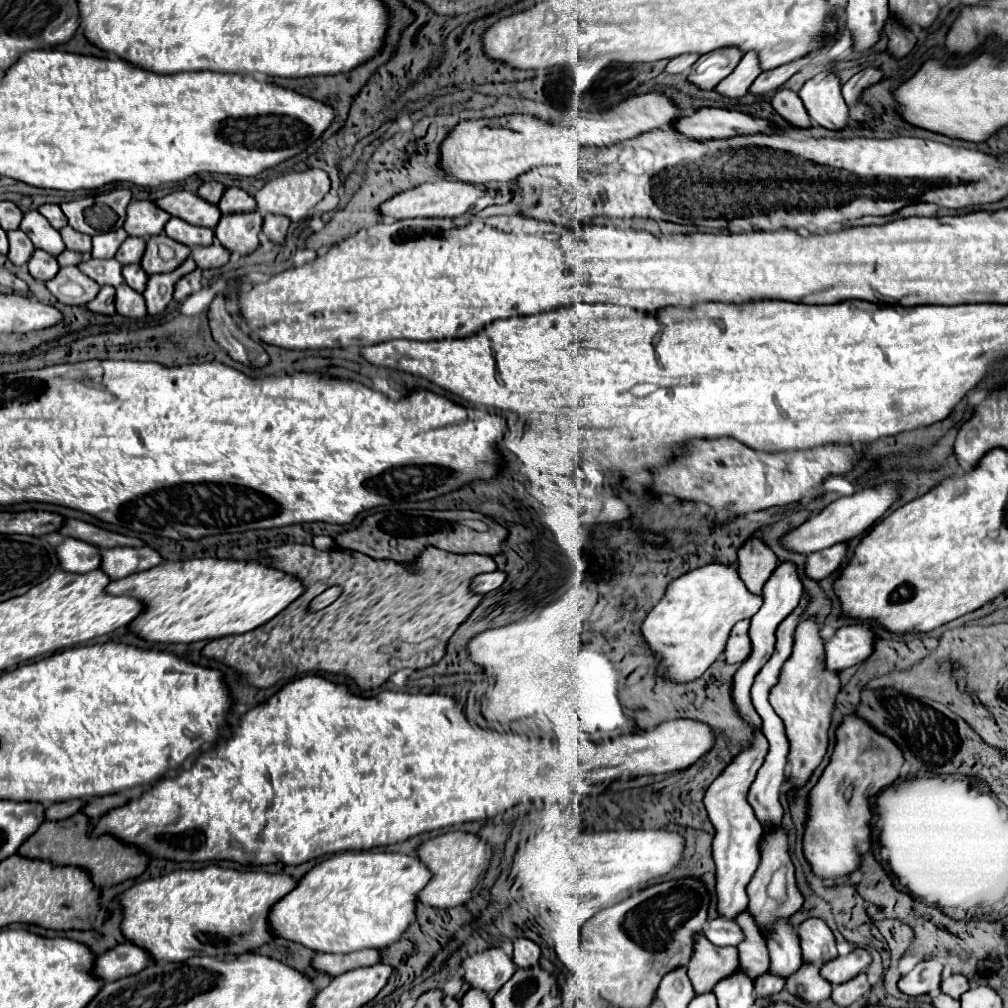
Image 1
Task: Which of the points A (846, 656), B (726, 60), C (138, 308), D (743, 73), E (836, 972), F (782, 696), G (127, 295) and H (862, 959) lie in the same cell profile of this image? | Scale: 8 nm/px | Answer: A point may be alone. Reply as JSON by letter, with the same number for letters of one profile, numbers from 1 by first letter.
{"A":1,"B":2,"C":3,"D":4,"E":5,"F":6,"G":3,"H":5}

